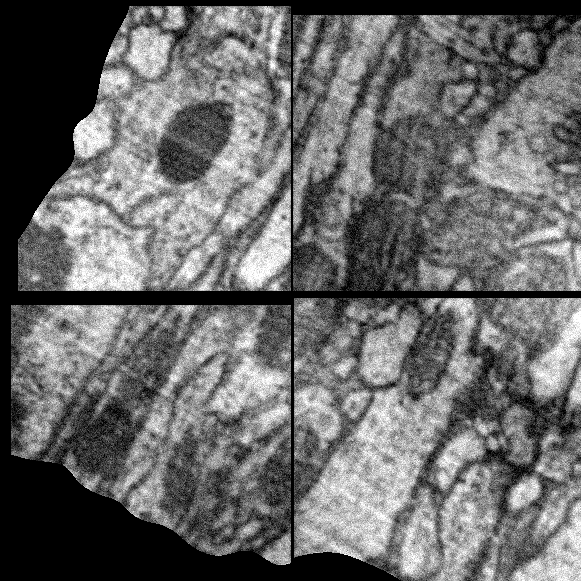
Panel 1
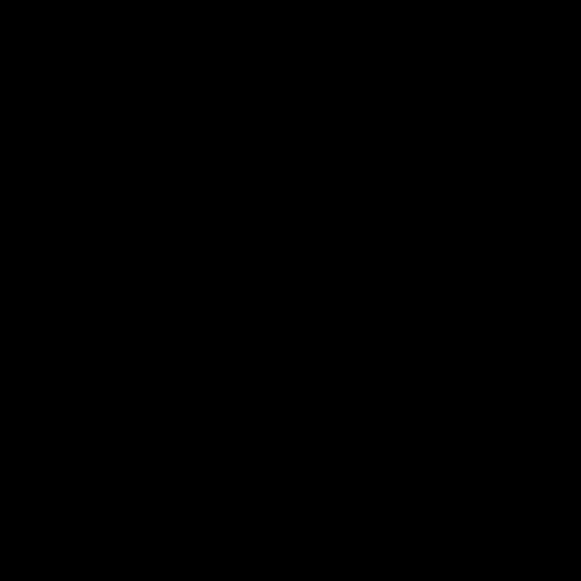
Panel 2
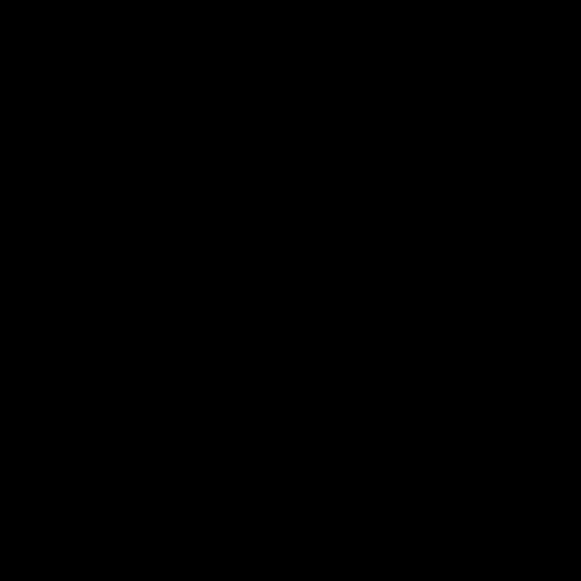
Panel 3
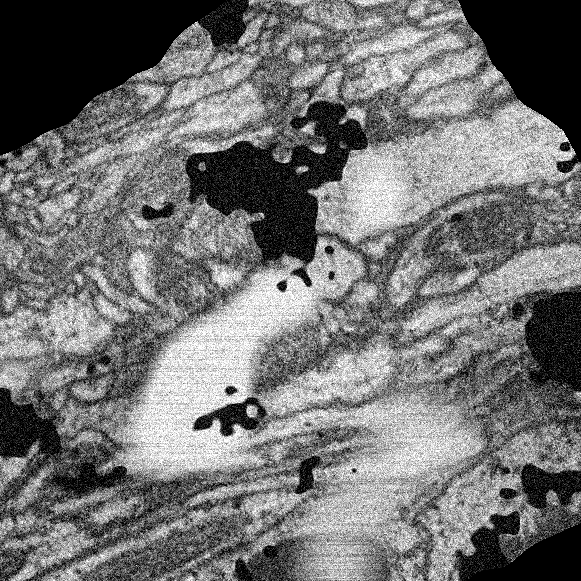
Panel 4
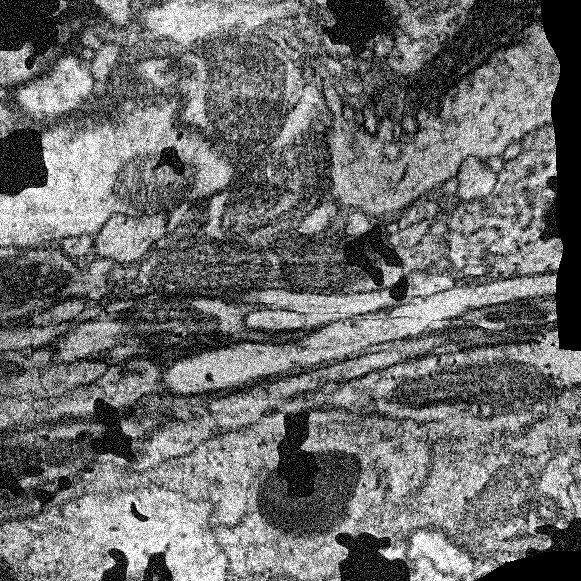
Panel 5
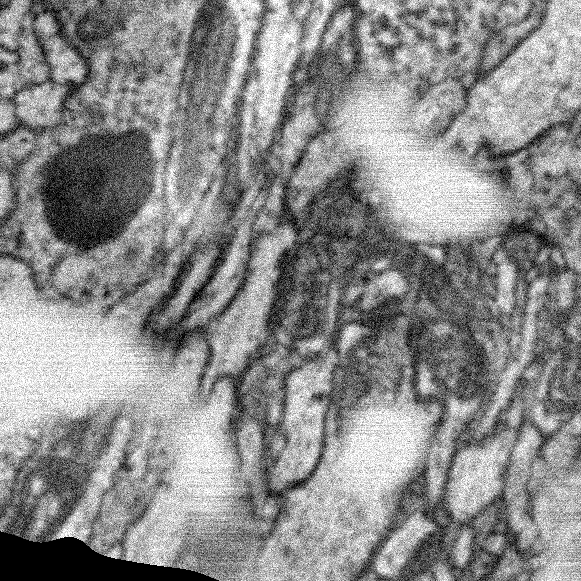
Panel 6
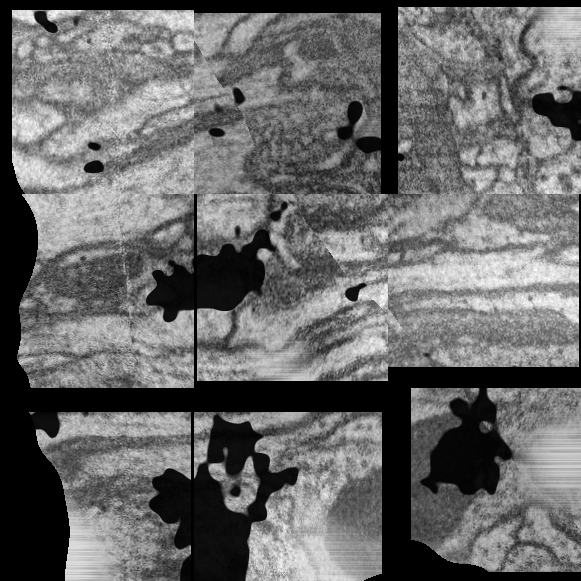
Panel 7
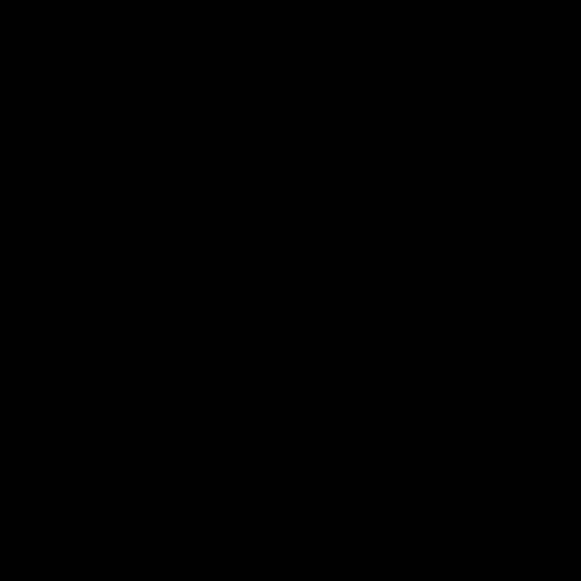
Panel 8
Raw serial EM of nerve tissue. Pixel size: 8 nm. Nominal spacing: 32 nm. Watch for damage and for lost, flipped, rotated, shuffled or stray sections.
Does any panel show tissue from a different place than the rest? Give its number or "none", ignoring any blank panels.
none

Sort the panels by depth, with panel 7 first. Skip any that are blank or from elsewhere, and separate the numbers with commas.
7, 6, 4, 5, 1

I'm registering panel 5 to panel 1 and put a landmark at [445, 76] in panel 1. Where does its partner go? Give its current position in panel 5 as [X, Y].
[425, 246]

